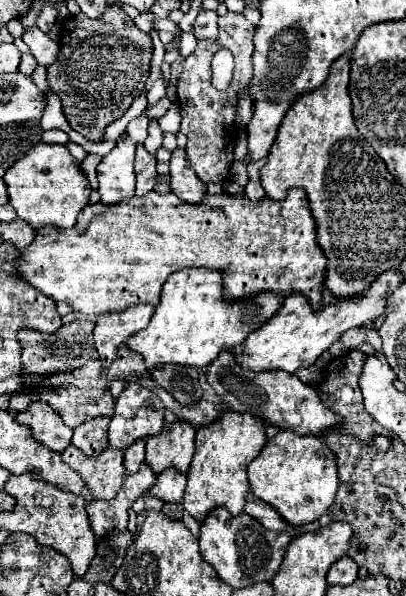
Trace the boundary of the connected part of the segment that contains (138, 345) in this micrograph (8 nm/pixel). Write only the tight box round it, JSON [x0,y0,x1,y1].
[125,267,283,371]

